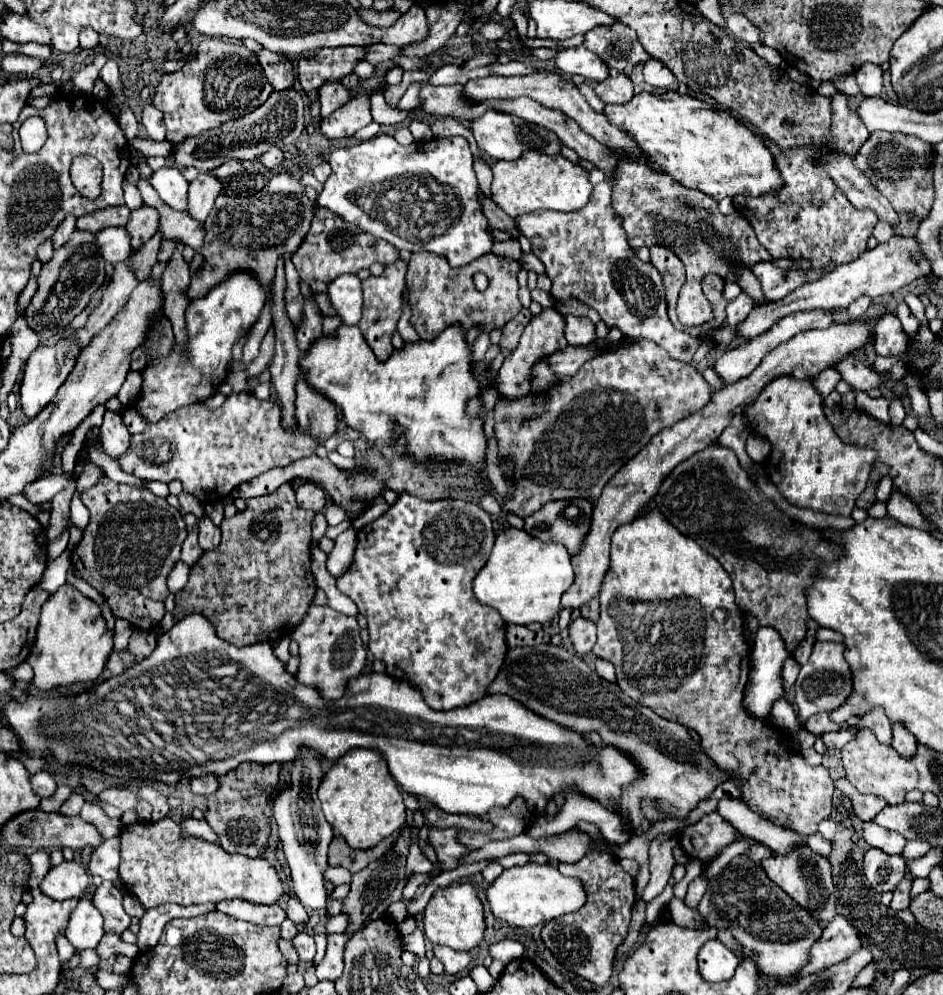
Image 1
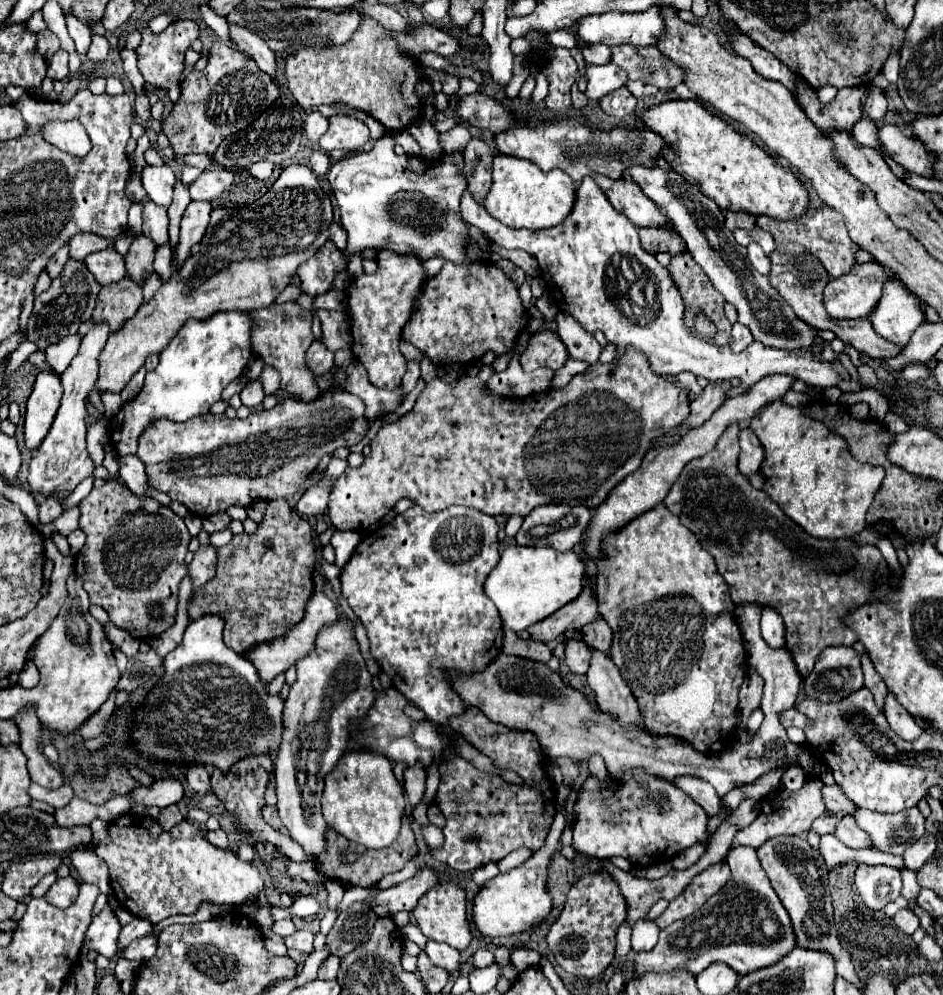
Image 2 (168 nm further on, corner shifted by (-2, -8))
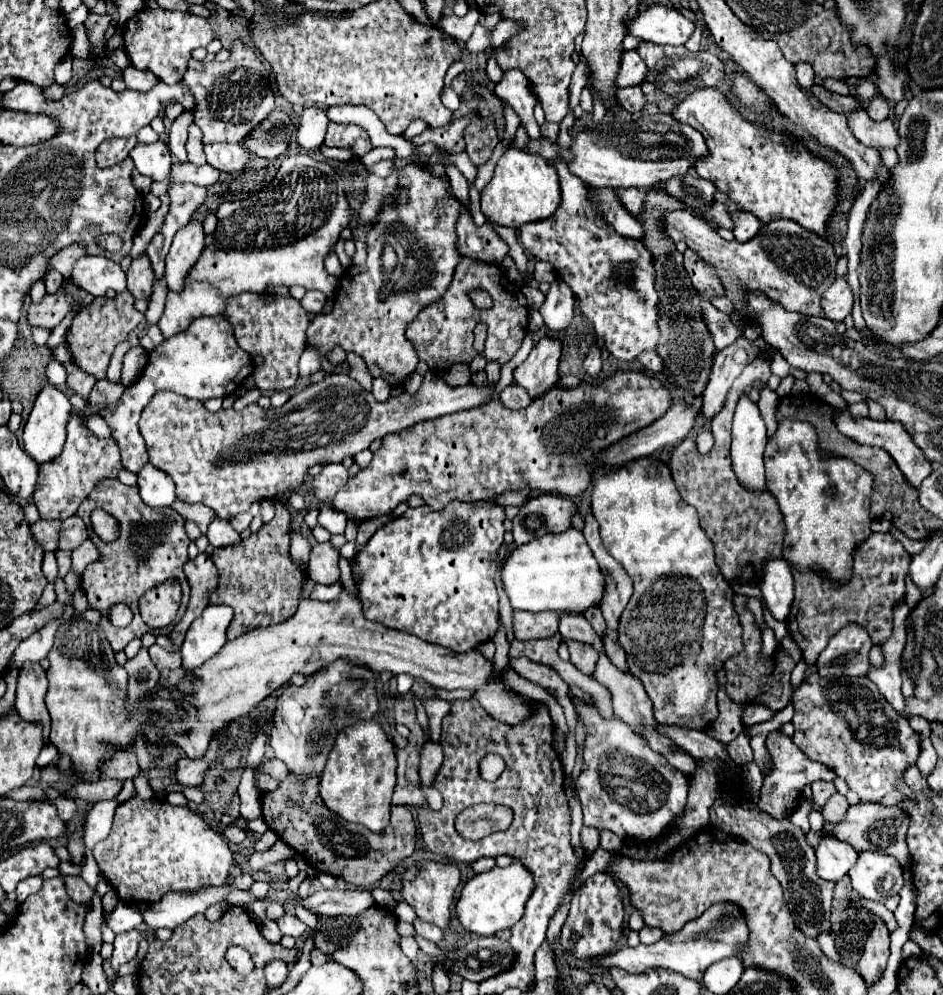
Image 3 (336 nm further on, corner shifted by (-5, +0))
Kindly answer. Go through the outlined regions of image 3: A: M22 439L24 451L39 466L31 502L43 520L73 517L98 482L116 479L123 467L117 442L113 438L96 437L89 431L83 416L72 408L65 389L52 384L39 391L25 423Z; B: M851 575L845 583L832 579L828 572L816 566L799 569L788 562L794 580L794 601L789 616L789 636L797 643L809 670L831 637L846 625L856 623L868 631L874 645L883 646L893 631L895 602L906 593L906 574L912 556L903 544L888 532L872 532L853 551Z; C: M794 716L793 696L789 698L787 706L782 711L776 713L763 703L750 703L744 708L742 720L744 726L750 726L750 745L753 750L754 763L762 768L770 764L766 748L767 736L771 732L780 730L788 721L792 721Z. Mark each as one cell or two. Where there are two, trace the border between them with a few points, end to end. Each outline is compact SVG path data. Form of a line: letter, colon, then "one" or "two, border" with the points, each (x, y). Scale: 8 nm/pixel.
A: two, border (72, 408), (65, 424), (65, 438), (59, 454), (39, 466)
B: one
C: two, border (777, 713), (769, 720), (750, 726)

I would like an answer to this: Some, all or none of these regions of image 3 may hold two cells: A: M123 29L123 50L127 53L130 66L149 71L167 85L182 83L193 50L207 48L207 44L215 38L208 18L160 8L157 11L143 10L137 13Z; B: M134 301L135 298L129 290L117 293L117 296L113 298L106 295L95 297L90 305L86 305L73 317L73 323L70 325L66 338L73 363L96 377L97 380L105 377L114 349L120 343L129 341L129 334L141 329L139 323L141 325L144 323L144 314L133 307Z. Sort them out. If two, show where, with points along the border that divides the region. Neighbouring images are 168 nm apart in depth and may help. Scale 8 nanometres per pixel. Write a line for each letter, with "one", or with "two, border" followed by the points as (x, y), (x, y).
A: one
B: one

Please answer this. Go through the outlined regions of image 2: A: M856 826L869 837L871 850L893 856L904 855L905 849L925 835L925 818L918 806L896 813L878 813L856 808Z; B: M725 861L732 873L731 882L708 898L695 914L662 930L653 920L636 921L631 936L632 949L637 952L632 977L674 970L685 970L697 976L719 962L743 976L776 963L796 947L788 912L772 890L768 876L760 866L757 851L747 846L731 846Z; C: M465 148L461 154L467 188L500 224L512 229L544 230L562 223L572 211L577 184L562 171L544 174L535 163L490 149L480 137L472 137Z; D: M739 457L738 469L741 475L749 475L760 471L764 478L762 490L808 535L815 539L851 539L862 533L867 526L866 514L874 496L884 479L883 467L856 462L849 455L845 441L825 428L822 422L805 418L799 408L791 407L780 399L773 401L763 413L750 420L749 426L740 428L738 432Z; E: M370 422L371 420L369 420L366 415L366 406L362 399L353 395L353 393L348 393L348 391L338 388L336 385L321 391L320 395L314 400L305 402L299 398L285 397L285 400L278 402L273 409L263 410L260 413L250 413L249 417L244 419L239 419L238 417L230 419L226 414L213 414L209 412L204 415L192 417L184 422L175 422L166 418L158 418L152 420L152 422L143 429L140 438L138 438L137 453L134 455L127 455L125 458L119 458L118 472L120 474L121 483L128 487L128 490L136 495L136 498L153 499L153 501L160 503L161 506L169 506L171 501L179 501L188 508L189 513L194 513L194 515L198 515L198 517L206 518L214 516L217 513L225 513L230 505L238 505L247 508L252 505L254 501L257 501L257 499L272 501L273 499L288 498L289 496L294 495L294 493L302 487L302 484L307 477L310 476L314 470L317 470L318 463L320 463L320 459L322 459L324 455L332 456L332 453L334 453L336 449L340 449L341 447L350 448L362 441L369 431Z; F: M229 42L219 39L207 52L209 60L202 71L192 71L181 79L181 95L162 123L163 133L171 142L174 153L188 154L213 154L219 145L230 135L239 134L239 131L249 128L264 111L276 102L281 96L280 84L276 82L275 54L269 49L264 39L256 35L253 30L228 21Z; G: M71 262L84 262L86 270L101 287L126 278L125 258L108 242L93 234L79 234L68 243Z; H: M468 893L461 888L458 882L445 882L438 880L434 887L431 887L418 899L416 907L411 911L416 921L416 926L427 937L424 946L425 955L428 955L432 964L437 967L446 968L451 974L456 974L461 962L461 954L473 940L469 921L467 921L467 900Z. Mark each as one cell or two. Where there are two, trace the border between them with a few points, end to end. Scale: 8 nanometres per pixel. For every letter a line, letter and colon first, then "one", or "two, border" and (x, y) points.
A: one
B: two, border (661, 930), (656, 943), (649, 950), (637, 952)
C: two, border (496, 151), (492, 159), (492, 181), (483, 203)
D: two, border (749, 426), (762, 447), (763, 454), (759, 470)
E: two, border (134, 454), (145, 467), (148, 480), (171, 500)
F: two, border (229, 42), (247, 54), (274, 79)
G: two, border (109, 247), (90, 253), (83, 261)
H: two, border (427, 939), (432, 938), (437, 941), (446, 942), (459, 952)

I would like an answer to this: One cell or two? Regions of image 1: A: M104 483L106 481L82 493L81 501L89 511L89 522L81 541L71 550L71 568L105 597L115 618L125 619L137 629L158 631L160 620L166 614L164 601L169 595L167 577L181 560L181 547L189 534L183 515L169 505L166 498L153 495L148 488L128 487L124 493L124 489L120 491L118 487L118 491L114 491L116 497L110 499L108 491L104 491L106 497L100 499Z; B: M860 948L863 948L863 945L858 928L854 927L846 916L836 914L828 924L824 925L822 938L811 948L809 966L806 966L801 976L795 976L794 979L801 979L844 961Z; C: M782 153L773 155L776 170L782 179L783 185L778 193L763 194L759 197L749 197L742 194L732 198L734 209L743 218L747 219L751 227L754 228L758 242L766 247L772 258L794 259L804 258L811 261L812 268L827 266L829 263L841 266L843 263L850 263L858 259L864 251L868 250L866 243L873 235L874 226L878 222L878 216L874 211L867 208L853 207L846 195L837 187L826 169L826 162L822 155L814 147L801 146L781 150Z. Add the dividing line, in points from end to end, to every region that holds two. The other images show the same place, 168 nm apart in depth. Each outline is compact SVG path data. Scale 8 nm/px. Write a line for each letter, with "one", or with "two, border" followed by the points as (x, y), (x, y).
A: one
B: one
C: one

